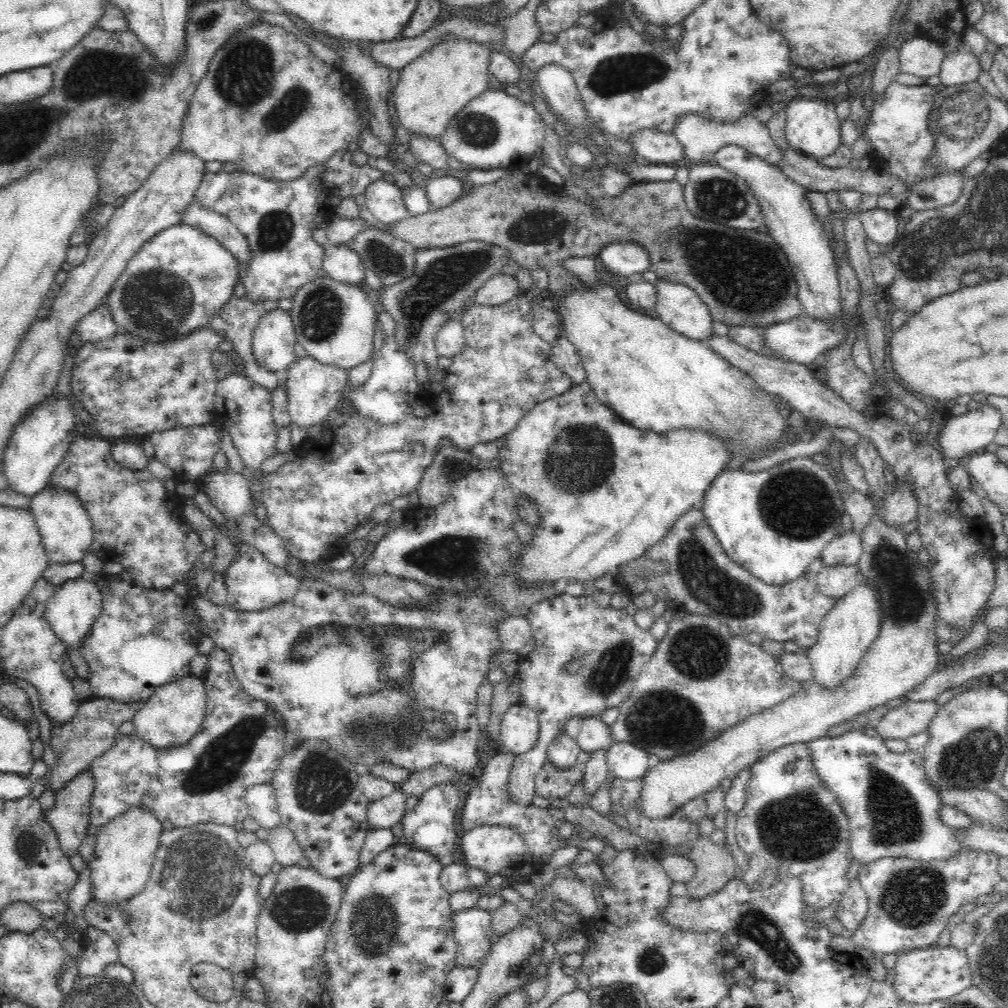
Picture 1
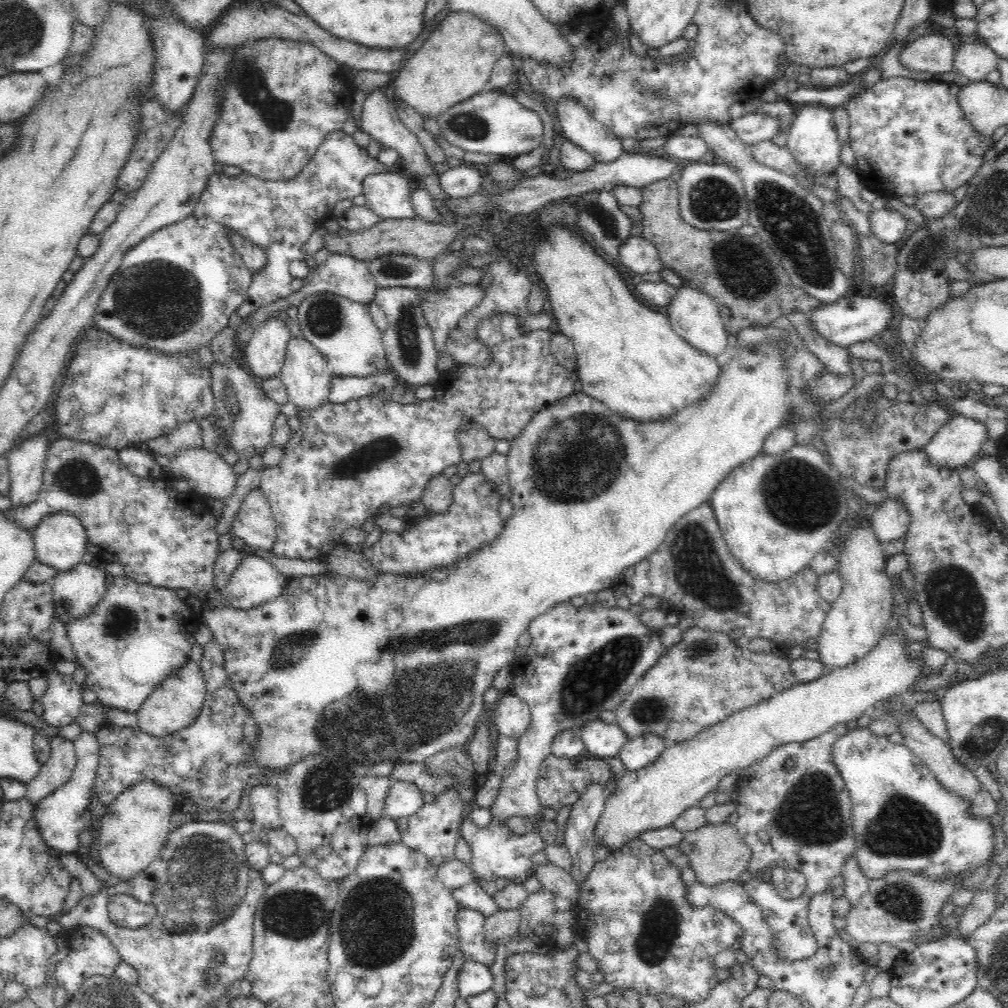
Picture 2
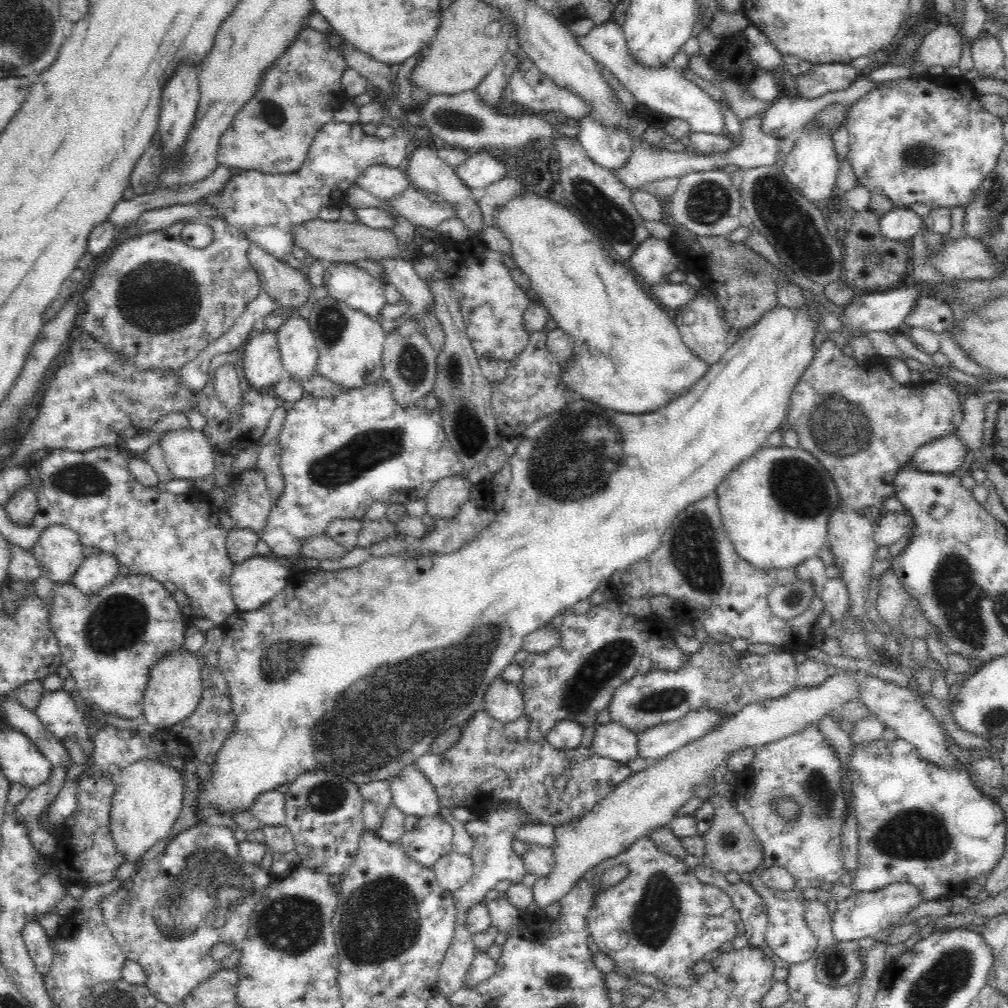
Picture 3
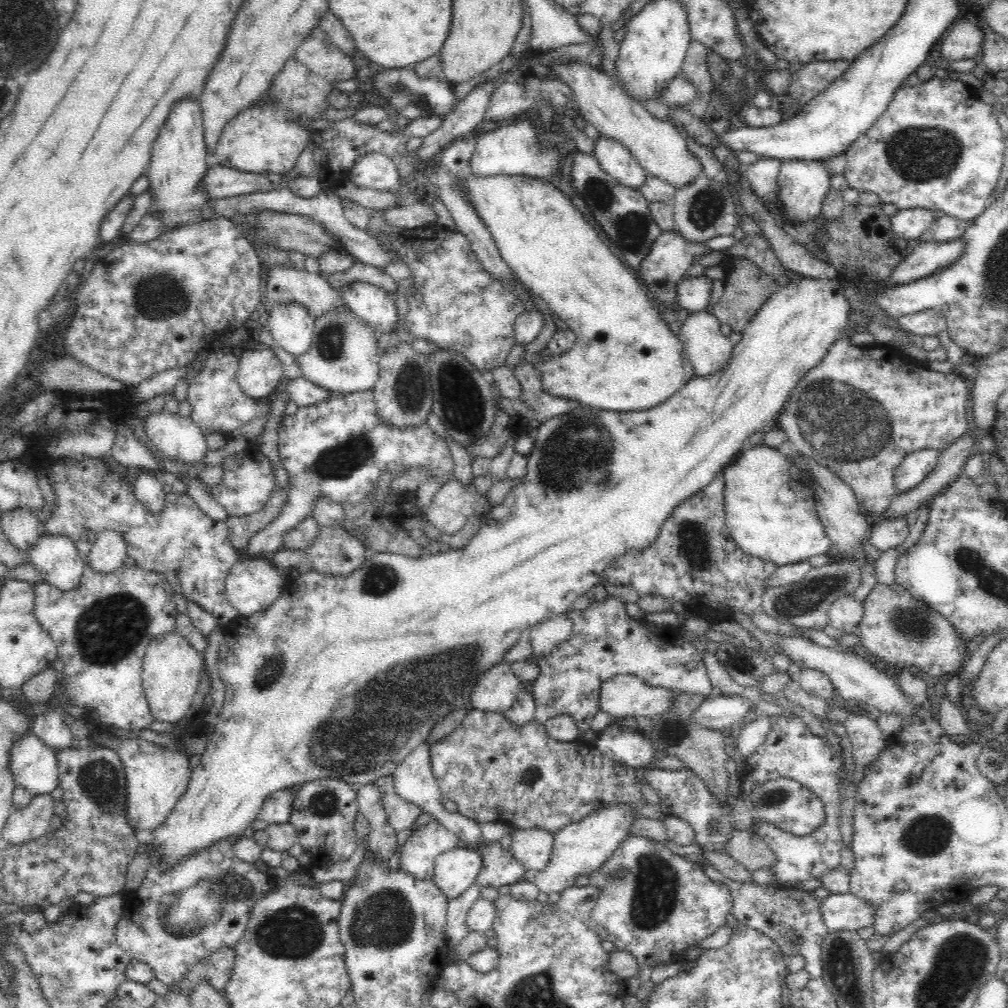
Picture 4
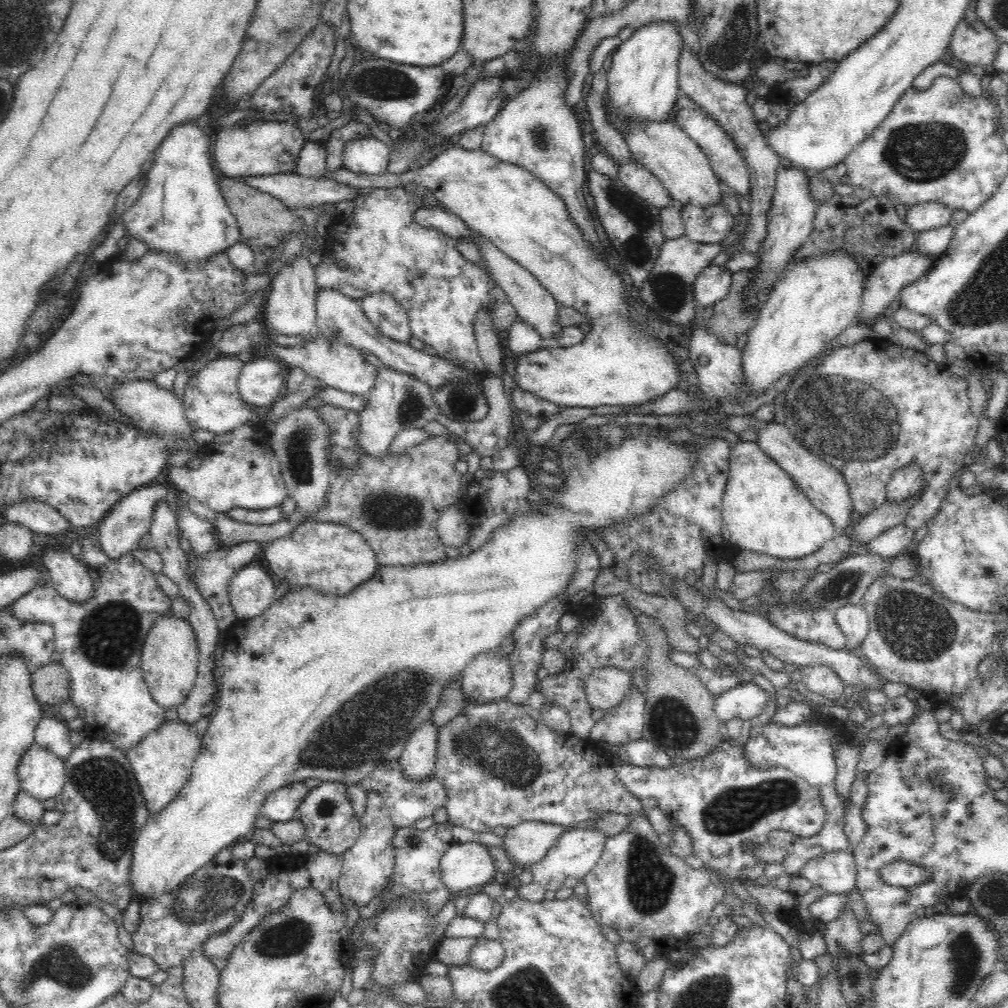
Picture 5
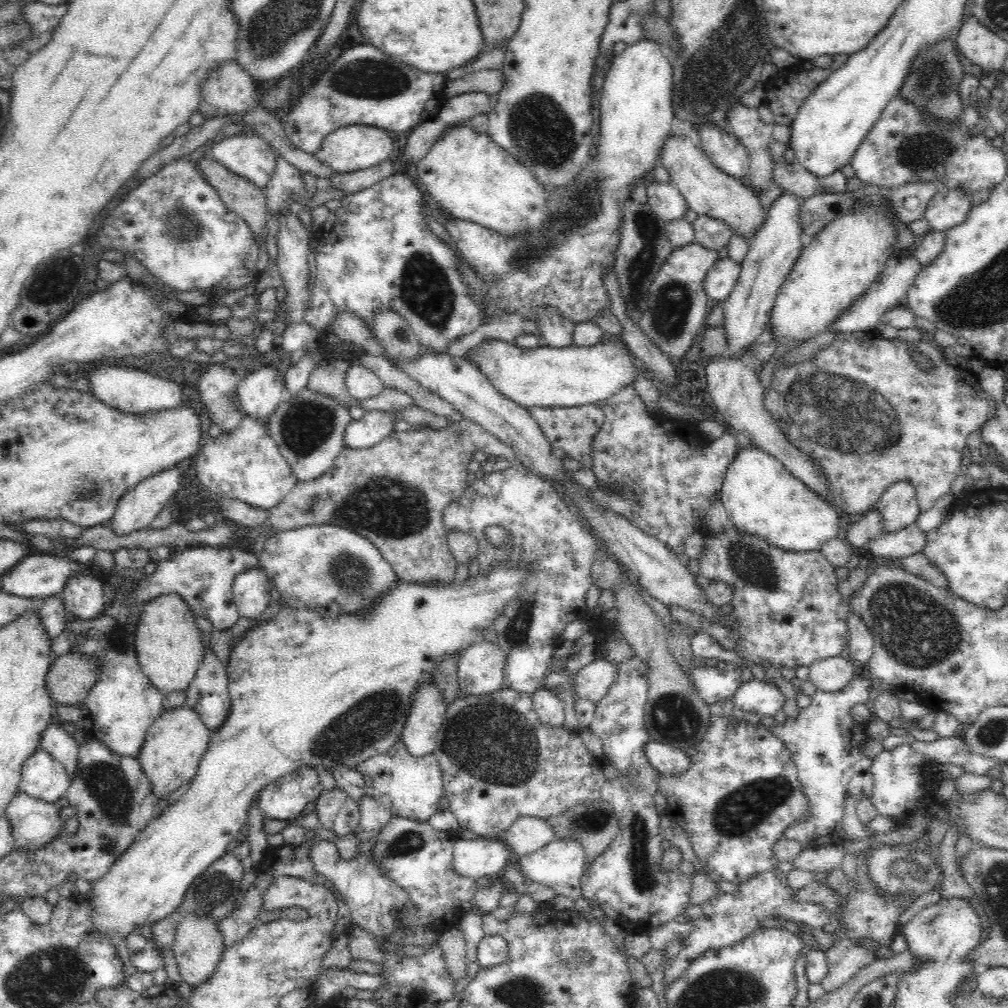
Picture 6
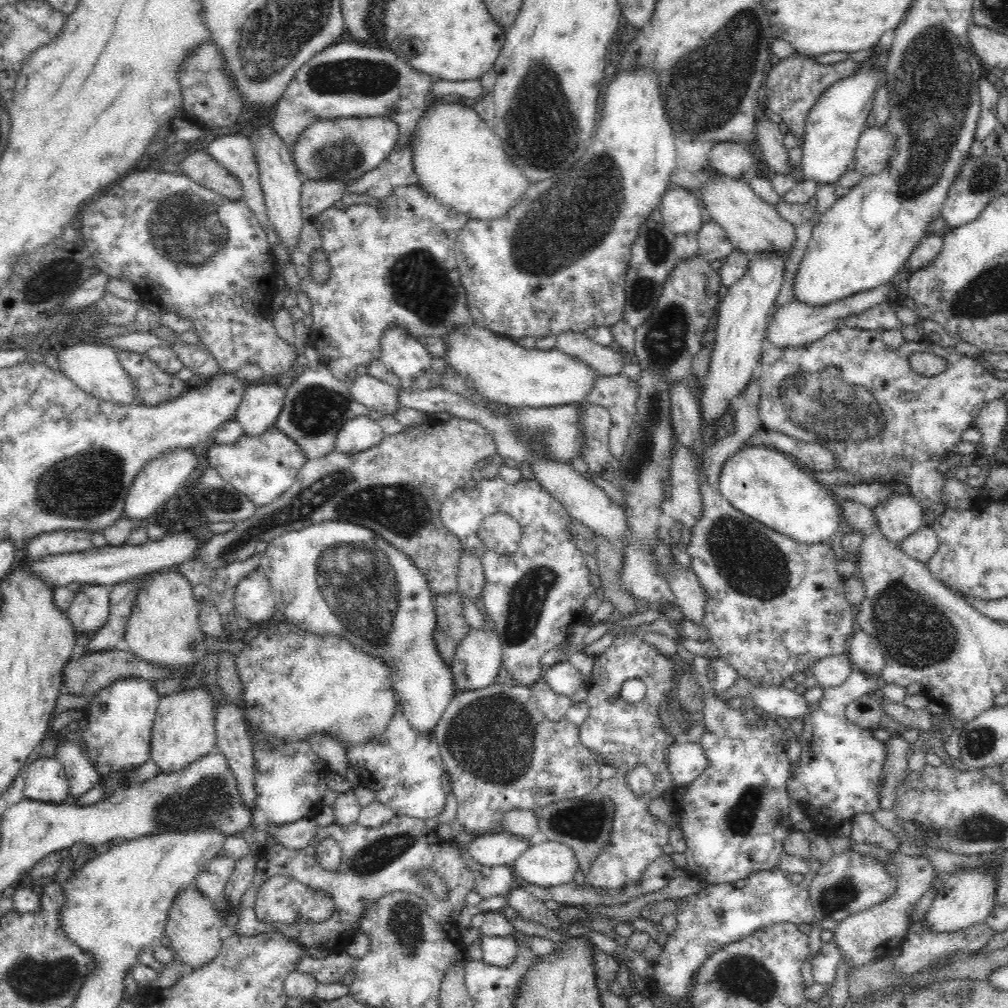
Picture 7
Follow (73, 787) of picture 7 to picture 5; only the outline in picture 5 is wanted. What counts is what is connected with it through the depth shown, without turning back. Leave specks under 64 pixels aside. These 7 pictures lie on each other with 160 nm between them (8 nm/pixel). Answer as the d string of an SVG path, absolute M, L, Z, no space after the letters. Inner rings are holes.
M44 716L34 731L35 743L64 760L72 752L70 731L66 723L55 717Z

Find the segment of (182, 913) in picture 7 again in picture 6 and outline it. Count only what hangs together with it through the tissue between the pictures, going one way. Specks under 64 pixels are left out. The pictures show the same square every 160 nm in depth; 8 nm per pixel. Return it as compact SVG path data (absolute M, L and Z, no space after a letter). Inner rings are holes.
M189 914L178 923L173 953L178 962L182 982L190 986L192 991L196 990L198 985L204 984L206 980L210 980L210 976L216 972L224 951L223 939L216 921L208 917Z

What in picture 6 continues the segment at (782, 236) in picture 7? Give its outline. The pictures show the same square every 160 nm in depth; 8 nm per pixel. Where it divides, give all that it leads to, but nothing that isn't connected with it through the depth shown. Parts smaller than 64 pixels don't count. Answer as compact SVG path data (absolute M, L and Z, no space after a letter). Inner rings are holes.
M678 131L668 134L664 138L664 144L658 152L656 161L666 169L670 184L676 186L688 208L694 210L696 214L709 214L712 218L719 218L743 237L755 234L756 230L762 226L766 218L766 209L760 205L756 191L744 180L734 179L722 172L710 162L701 147L694 144L688 137L681 135Z

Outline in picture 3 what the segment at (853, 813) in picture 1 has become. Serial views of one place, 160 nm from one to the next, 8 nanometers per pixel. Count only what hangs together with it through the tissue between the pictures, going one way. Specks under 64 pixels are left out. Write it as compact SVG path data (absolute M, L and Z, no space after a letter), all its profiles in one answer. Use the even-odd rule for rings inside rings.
M881 739L862 744L853 742L846 770L848 770L847 776L850 779L851 786L852 803L850 805L857 816L857 833L859 836L858 868L853 876L854 882L851 884L854 893L880 890L880 888L884 888L884 886L888 886L892 882L906 882L918 887L925 900L953 899L955 896L963 896L964 882L976 880L978 876L985 876L994 868L995 864L998 864L998 860L1000 860L1000 856L1004 852L1004 840L1006 838L1005 811L1002 811L1002 807L996 801L990 799L990 797L984 795L972 785L966 765L942 769L922 760L921 755L916 751L916 747L906 742L906 740L888 741Z

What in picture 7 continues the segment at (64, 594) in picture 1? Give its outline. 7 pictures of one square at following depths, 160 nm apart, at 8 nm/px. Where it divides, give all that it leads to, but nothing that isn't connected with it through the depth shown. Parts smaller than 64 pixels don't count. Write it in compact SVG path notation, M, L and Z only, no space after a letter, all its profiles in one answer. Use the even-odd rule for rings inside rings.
M176 450L152 460L146 468L142 468L142 472L138 472L133 486L125 494L123 508L126 517L139 521L154 519L160 509L166 509L170 502L176 500L176 493L187 484L188 477L196 466L196 454L193 450Z

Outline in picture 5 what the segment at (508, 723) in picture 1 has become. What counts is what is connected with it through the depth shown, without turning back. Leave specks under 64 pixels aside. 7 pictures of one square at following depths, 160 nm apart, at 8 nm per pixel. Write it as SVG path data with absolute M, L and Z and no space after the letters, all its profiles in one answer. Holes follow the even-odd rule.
M498 652L478 654L466 665L460 681L466 700L478 704L497 703L512 690L509 660Z

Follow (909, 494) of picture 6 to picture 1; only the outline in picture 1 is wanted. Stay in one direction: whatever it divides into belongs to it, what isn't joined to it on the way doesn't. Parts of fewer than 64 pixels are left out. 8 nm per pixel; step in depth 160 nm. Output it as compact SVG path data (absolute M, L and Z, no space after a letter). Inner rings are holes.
M984 403L979 408L967 411L965 414L950 416L947 423L940 428L938 436L943 458L952 464L955 459L962 458L976 450L993 449L993 440L1002 423L1002 413L997 408L990 406L989 403Z

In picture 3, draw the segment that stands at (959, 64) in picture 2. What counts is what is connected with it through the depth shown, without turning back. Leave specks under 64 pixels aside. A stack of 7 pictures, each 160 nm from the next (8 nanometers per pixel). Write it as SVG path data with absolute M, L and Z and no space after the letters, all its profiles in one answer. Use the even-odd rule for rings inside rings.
M981 36L972 40L971 57L973 68L984 76L992 76L1003 66L1004 53L999 40L994 36Z

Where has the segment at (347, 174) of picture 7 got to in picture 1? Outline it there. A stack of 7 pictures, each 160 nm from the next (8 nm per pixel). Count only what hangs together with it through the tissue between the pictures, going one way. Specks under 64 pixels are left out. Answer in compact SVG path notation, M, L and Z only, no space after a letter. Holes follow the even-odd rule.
M388 176L366 187L363 212L383 227L396 224L408 217L408 211L402 201L402 191Z

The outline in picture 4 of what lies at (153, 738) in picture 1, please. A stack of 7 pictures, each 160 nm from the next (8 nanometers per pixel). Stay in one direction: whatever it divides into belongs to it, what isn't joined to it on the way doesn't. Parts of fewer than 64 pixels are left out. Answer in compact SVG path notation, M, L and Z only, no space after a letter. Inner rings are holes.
M176 631L152 640L143 658L142 684L154 720L173 724L186 719L198 690L202 668L202 654Z

